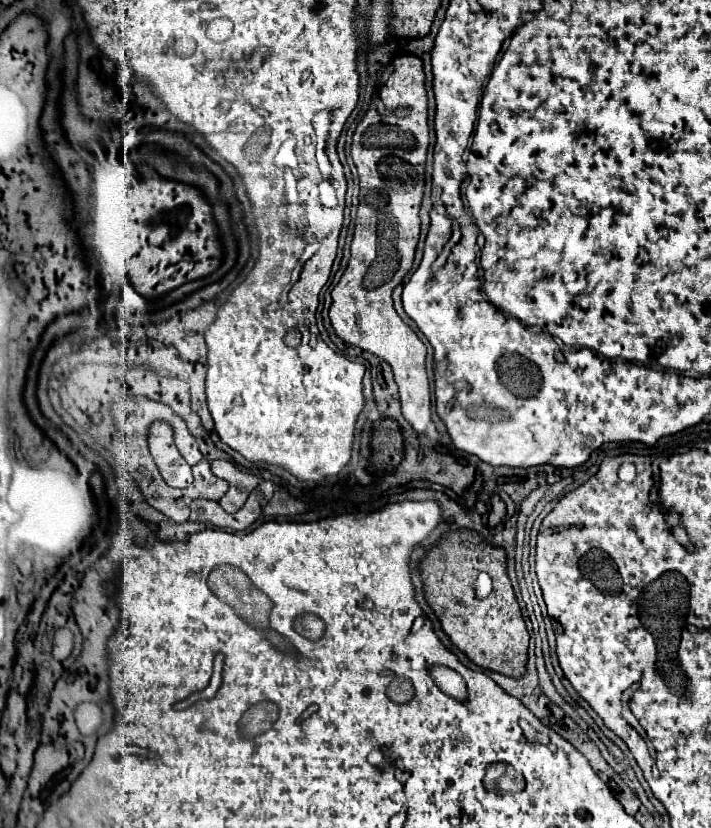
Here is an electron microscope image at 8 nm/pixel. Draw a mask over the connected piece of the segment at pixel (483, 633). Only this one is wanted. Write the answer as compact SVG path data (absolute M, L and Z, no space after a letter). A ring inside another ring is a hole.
M449 531L433 549L425 553L419 561L419 571L425 601L435 611L441 621L441 629L447 633L451 643L483 669L497 671L505 677L523 677L529 633L507 577L505 549L485 543L477 531ZM481 571L487 571L493 577L493 591L485 599L475 599L473 583Z

